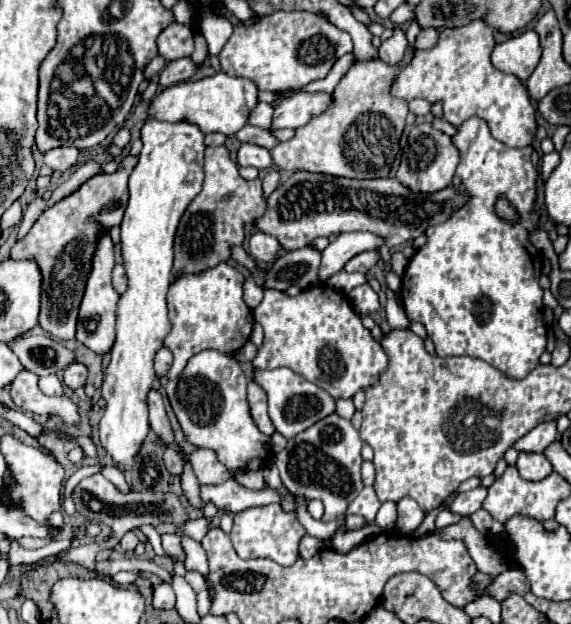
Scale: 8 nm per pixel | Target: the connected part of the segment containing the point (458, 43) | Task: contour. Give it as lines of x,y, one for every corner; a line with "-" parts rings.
475,20
463,28
443,30
435,48
417,50
413,60
397,74
391,94
403,100
425,98
431,104
441,100
445,120
453,126
459,126
471,116
479,116
489,124
495,140
515,148
527,146
533,142
537,130
533,104
519,78
505,74
491,64
489,56
493,46
493,30
481,20

